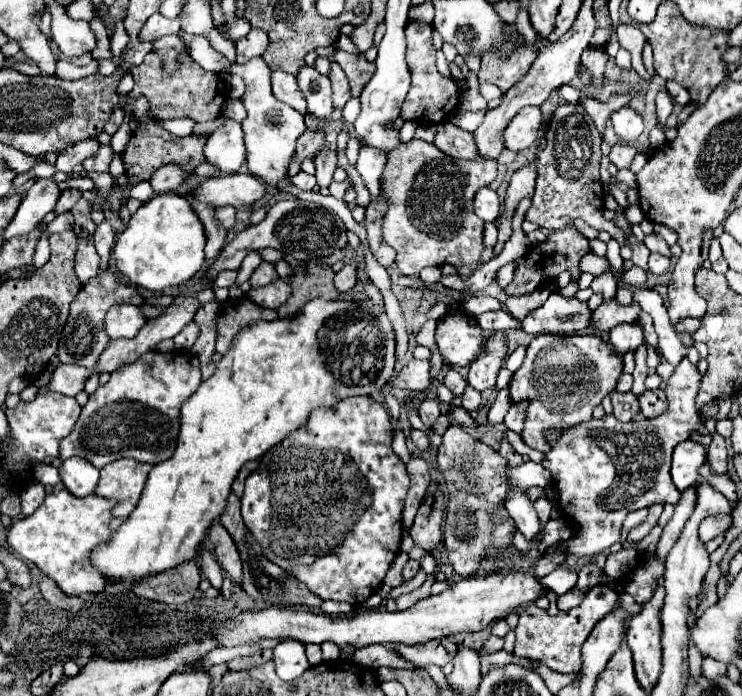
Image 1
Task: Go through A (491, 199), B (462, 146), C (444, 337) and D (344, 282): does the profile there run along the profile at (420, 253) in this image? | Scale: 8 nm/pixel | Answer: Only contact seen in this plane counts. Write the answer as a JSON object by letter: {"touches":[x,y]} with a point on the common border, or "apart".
{"A":{"touches":[473,204]},"B":{"touches":[453,157]},"C":"apart","D":"apart"}

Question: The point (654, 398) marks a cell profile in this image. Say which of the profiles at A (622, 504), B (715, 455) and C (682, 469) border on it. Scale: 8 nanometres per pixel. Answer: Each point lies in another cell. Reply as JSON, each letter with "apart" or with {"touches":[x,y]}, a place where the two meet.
{"A":{"touches":[664,410]},"B":"apart","C":"apart"}

